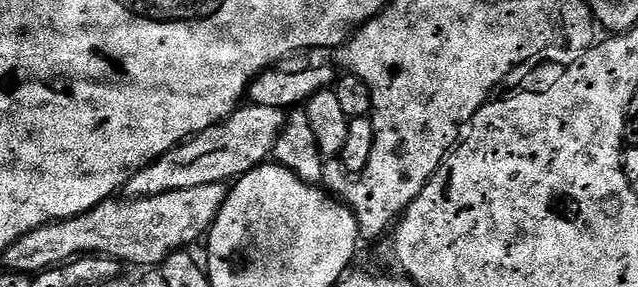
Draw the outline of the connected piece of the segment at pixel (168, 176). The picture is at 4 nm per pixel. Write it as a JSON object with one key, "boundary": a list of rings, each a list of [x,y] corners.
{"boundary":[[[242,105],[215,127],[204,129],[184,143],[179,143],[155,163],[149,163],[124,188],[127,199],[156,197],[176,189],[196,189],[196,185],[212,185],[237,181],[240,176],[262,166],[274,154],[274,146],[286,124],[287,112],[268,109],[268,105]]]}

